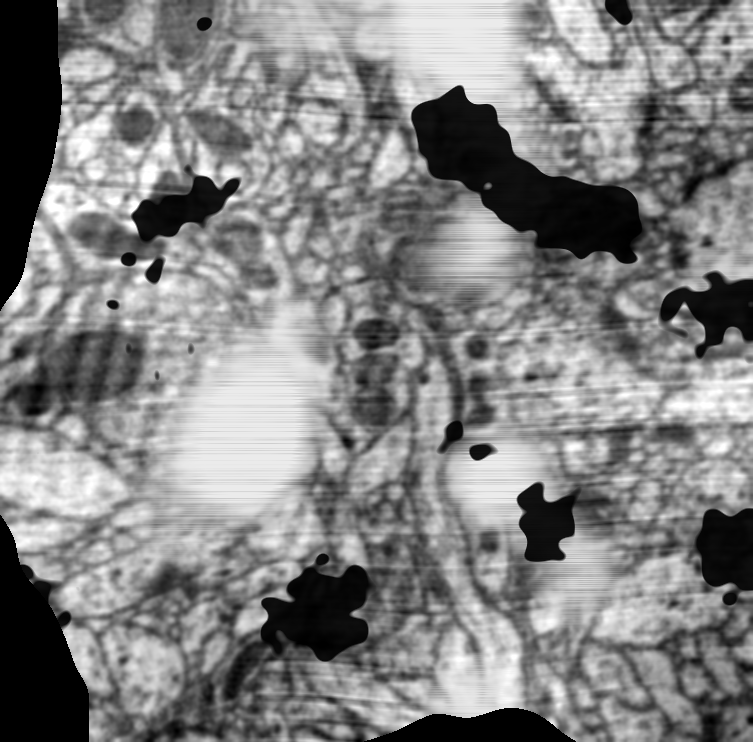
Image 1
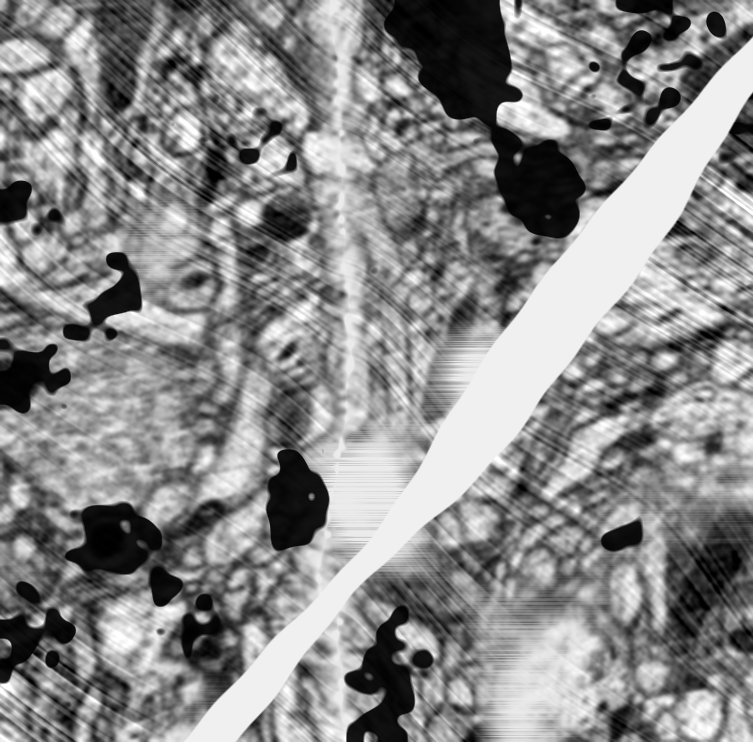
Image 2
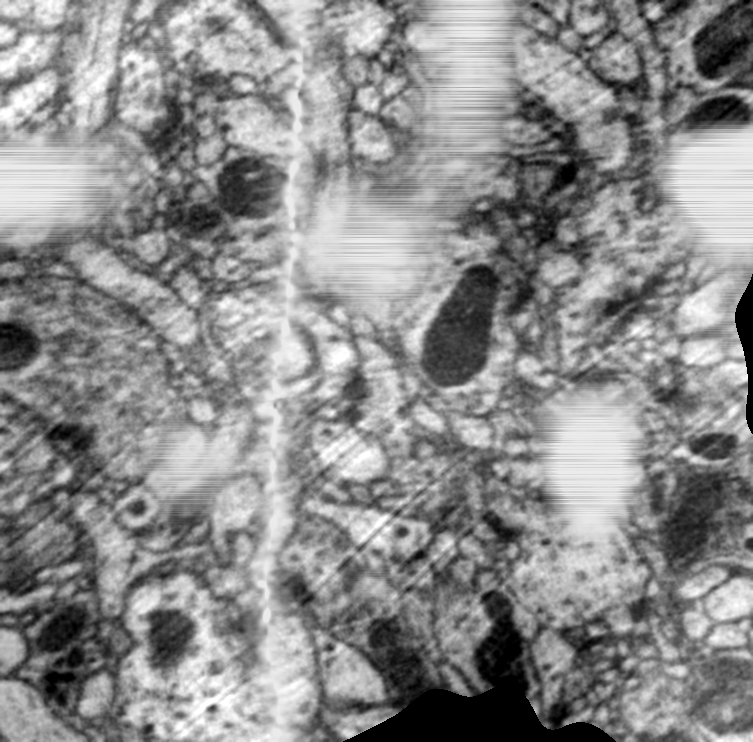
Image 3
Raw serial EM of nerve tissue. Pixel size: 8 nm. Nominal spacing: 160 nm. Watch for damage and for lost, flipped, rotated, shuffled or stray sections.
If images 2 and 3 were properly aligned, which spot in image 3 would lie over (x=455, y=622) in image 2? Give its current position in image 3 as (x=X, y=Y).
(x=458, y=522)

